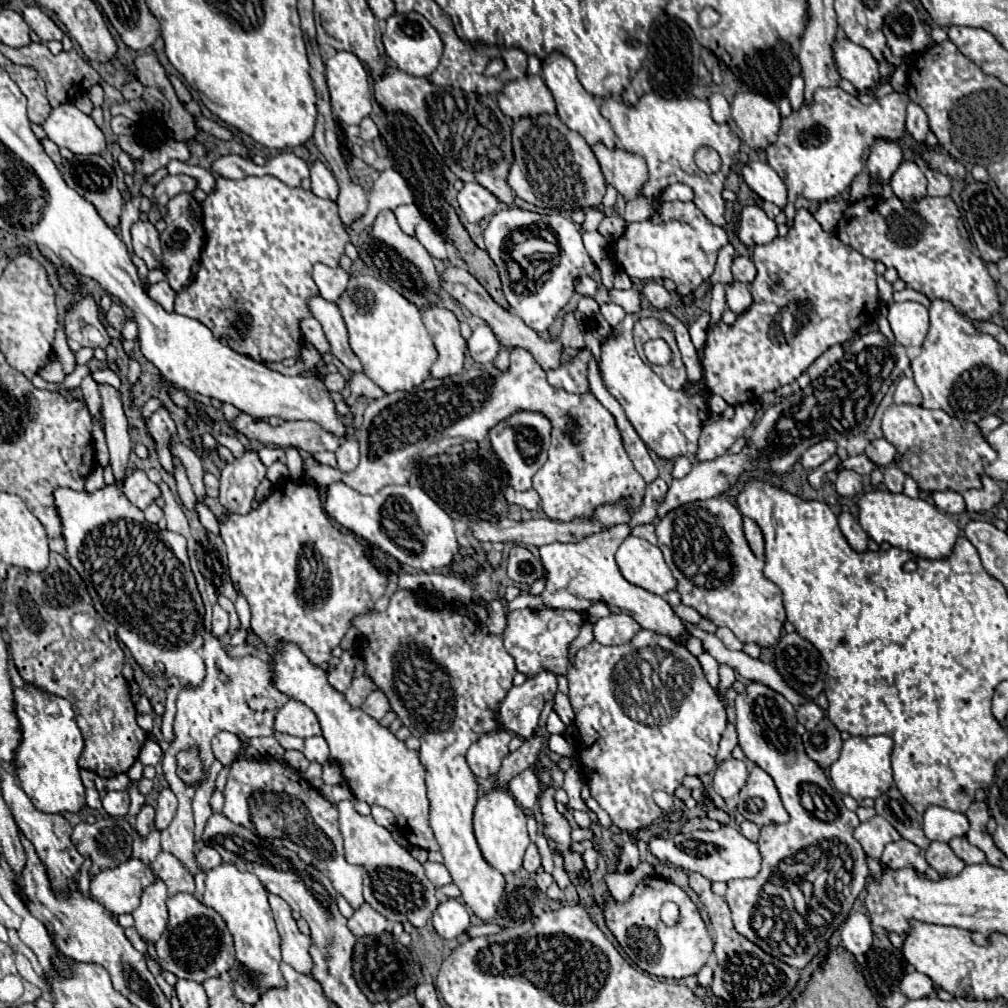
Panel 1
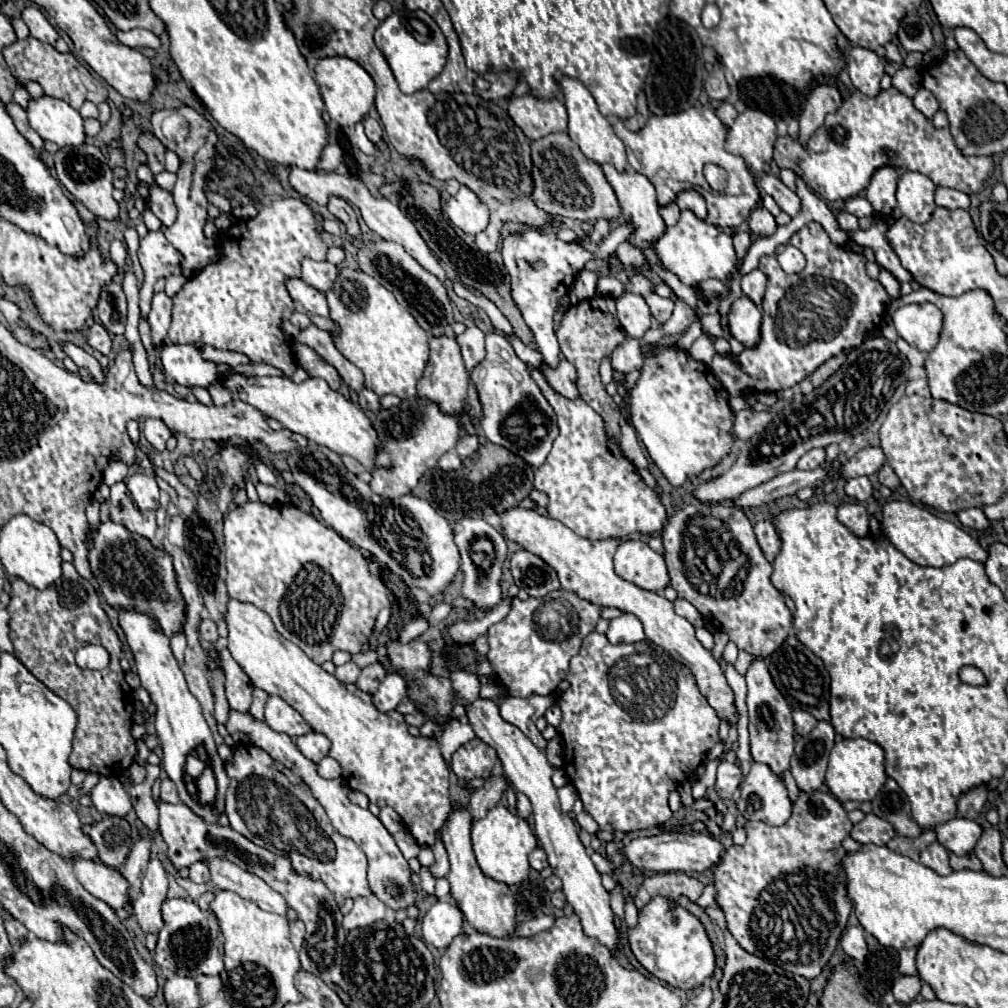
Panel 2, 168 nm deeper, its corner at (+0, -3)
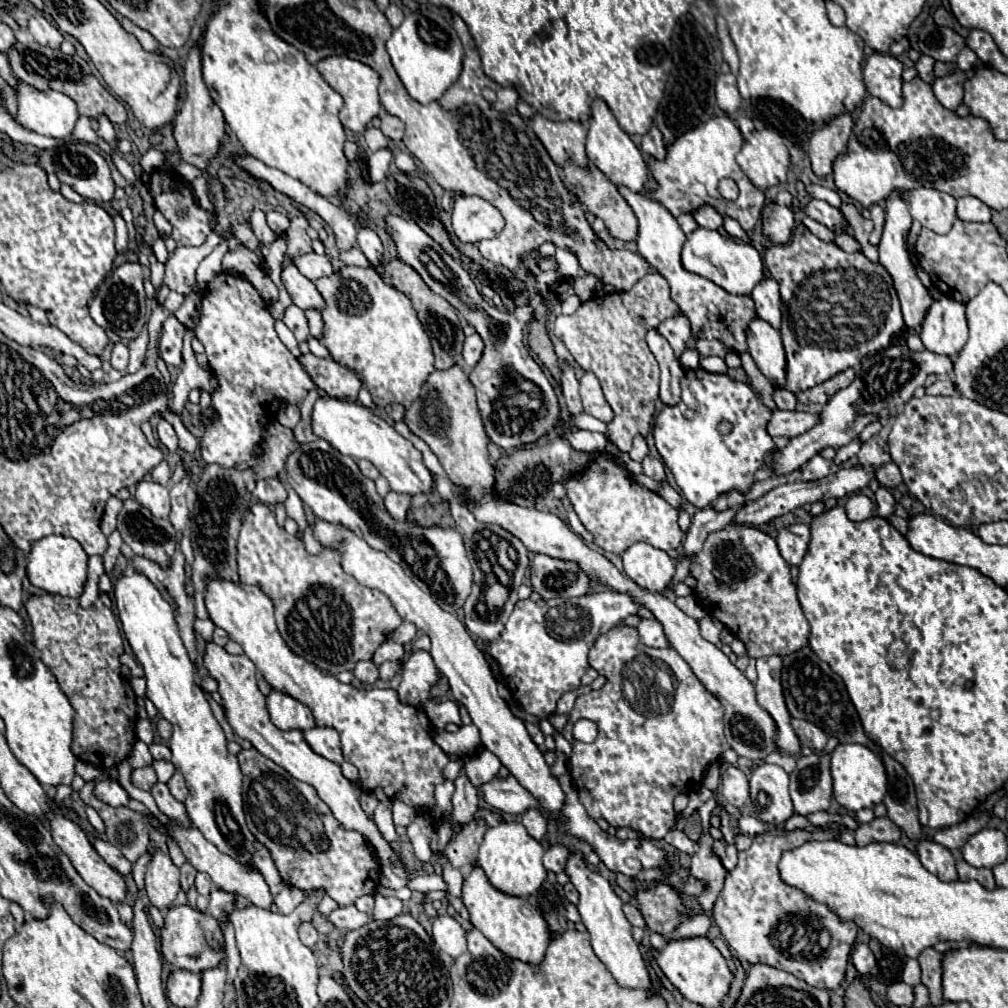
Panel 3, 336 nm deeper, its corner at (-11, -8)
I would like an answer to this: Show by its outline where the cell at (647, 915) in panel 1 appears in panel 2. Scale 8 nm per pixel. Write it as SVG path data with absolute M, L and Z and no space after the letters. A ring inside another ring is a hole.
M662 895L652 897L640 909L638 925L628 927L628 943L634 957L648 973L678 989L694 989L702 985L716 967L712 943L704 931L704 925L686 907L664 899ZM674 917L678 917L678 925L672 923Z

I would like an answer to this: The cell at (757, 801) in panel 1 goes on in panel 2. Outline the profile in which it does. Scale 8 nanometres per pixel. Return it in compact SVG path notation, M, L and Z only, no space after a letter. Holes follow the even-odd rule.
M752 763L750 773L740 785L738 811L748 821L762 821L778 827L790 819L792 803L782 779L778 779L764 763Z

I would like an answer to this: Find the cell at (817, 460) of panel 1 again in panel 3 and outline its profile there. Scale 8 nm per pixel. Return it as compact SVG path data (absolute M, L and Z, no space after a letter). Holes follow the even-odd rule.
M813 456L807 464L803 464L803 468L801 468L801 480L805 480L805 482L809 482L809 480L821 480L821 478L825 478L829 472L831 472L831 460L825 460L825 458L821 458L821 456Z

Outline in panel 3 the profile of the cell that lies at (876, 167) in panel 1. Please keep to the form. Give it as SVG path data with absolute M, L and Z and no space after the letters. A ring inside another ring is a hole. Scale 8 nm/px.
M891 196L885 202L885 212L887 212L887 222L885 222L881 242L879 242L879 262L887 268L887 272L893 278L893 286L895 286L895 290L899 294L899 300L901 300L901 310L903 310L905 324L911 330L919 332L919 324L923 324L923 316L927 314L927 308L933 304L933 298L931 298L929 290L917 278L915 266L911 264L911 258L909 258L909 246L907 246L907 232L911 228L909 206L907 206L903 196Z

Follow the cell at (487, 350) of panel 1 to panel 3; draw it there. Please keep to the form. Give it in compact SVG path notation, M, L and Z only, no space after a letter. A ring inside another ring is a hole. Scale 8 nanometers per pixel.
M479 334L467 336L465 338L465 344L463 344L463 360L465 360L465 366L467 368L473 368L479 362L481 352L483 352L483 340L481 340L481 336Z

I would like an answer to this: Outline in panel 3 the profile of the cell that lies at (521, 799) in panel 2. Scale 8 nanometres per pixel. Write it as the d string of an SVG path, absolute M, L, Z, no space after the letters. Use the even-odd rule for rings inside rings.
M527 810L523 816L521 816L521 824L527 828L527 834L535 840L541 840L545 836L545 830L547 830L547 820L541 816L539 810Z

